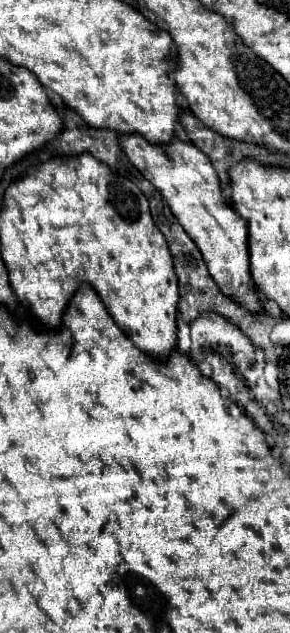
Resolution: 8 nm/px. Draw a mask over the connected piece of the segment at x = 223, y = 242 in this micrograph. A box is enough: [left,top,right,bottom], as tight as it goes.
[120,135,264,315]

